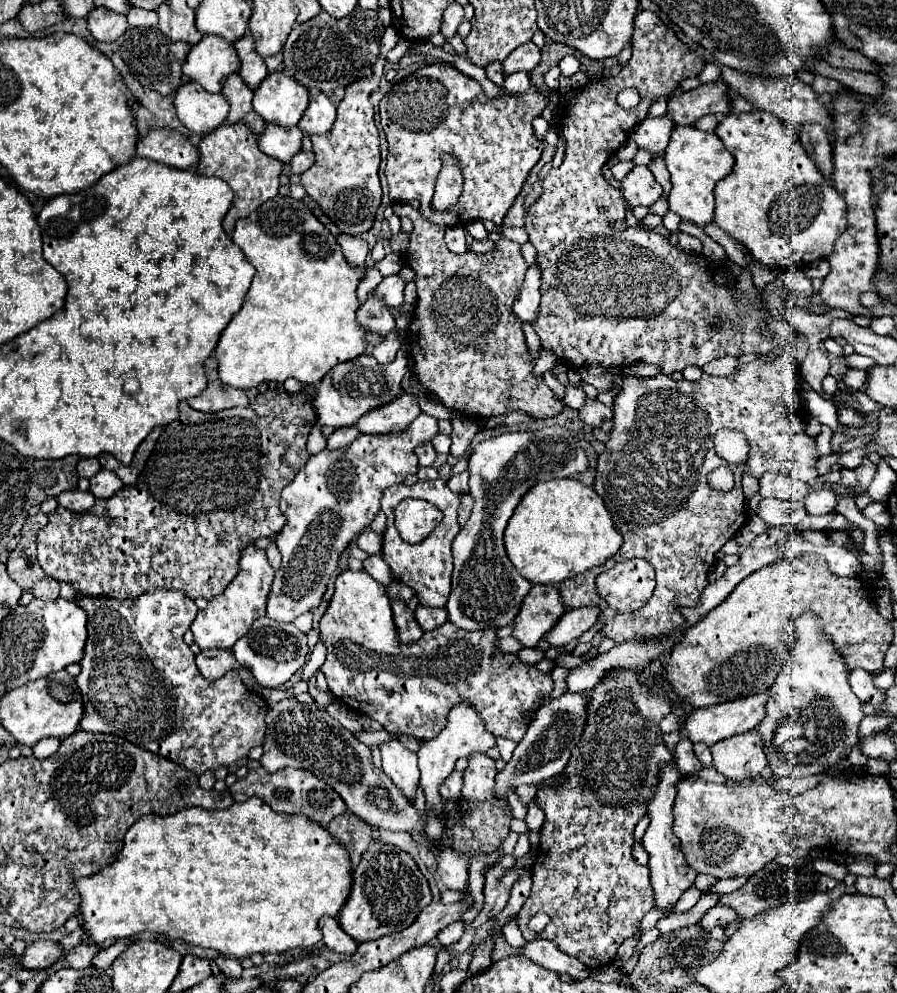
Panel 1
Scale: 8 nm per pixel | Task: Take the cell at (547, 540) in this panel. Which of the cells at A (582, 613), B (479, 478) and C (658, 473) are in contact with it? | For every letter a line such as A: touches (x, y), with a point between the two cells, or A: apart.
A: apart
B: touches (512, 515)
C: touches (615, 527)

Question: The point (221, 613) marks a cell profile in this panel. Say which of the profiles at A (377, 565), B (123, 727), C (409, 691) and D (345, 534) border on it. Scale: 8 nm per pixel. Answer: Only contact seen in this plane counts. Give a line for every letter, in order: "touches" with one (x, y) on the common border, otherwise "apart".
A: apart
B: touches (194, 619)
C: apart
D: touches (267, 592)

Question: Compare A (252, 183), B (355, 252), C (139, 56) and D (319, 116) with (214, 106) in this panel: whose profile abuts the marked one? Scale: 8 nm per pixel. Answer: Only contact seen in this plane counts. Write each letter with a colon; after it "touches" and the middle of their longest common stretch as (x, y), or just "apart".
A: touches (214, 129)
B: apart
C: touches (180, 86)
D: apart

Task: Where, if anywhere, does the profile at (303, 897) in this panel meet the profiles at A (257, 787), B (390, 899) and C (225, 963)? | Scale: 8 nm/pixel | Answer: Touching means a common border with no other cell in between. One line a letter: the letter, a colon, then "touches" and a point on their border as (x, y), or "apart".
A: touches (283, 812)
B: touches (348, 895)
C: touches (228, 955)

